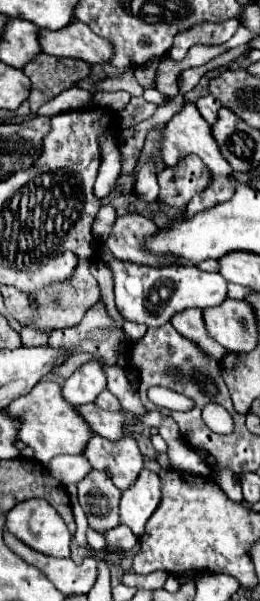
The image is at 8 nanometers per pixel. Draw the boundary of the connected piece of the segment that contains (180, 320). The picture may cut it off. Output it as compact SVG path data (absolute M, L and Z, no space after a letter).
M186 308L186 312L174 314L174 318L170 322L182 336L186 336L194 344L198 344L206 354L214 356L216 360L222 360L222 356L226 356L226 348L222 348L218 342L214 342L212 336L206 332L206 324L202 320L202 310Z

